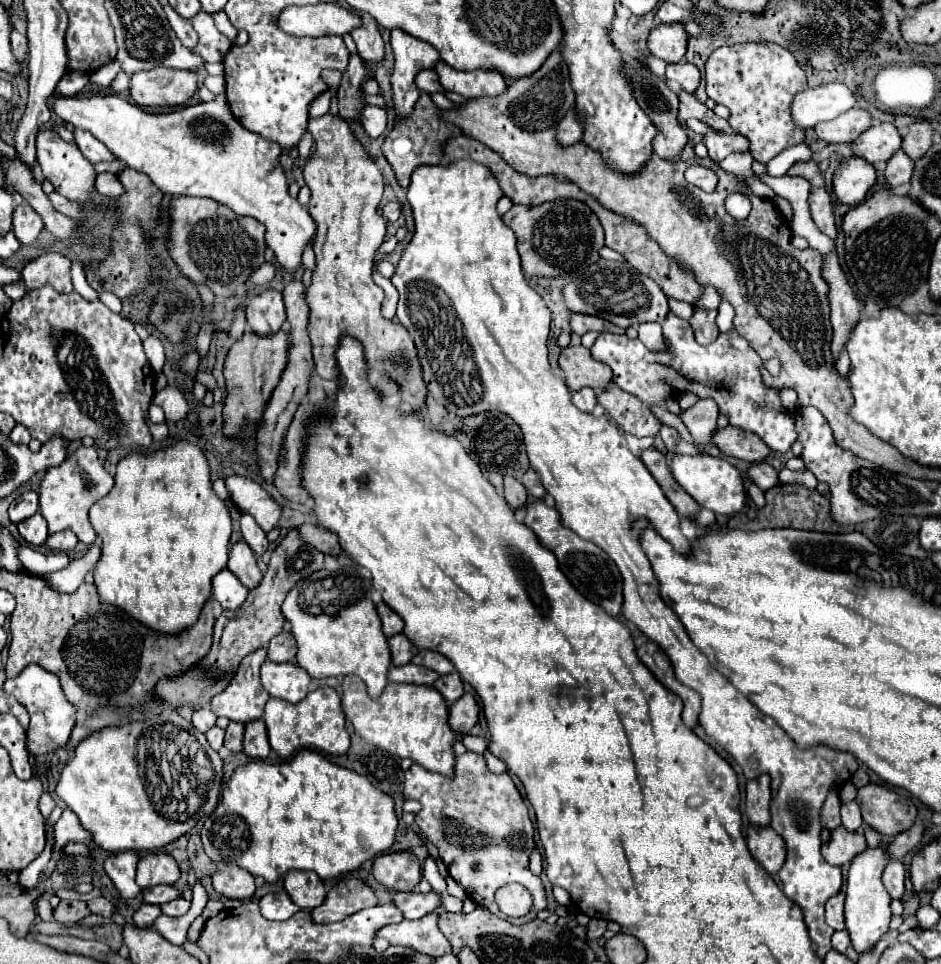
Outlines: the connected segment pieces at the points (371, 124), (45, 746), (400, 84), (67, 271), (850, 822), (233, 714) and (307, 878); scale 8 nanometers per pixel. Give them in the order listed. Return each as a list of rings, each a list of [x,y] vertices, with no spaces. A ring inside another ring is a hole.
[[[364,105],[362,113],[360,113],[360,123],[364,127],[364,131],[376,139],[384,133],[386,129],[386,111],[382,111],[382,107],[374,107],[374,105]]]
[[[28,665],[18,677],[6,679],[2,689],[14,695],[30,713],[30,727],[26,731],[26,749],[32,755],[44,755],[66,745],[70,731],[76,723],[76,709],[70,705],[70,701],[66,701],[60,689],[60,681],[54,673],[42,669],[40,665]]]
[[[392,29],[390,45],[396,57],[392,73],[392,109],[396,117],[406,117],[420,97],[420,91],[414,85],[414,75],[420,69],[432,69],[440,55],[430,43],[422,43],[402,29]]]
[[[46,251],[36,259],[28,261],[22,270],[22,281],[6,285],[4,293],[12,301],[18,301],[22,295],[26,295],[26,289],[40,289],[46,283],[52,285],[58,293],[72,291],[71,261],[66,255]]]
[[[856,801],[842,803],[840,815],[842,815],[842,827],[846,827],[848,831],[858,831],[858,829],[862,827],[860,809],[858,809],[858,803],[856,803]]]
[[[264,647],[250,653],[242,661],[230,685],[210,701],[210,707],[218,717],[224,715],[230,721],[240,723],[248,723],[262,717],[264,705],[270,699],[270,695],[266,693],[266,689],[262,689],[260,683],[260,665],[264,661],[266,661]]]
[[[290,871],[284,877],[284,887],[290,899],[300,909],[314,909],[322,905],[326,897],[326,887],[316,873],[310,871]]]

